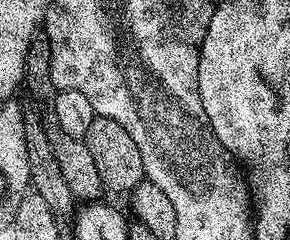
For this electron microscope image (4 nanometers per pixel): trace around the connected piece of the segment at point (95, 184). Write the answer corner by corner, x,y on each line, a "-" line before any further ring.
39,31
31,39
31,47
27,51
25,60
25,80
23,89
29,92
29,97
34,101
41,112
41,127
46,132
47,143
55,153
55,160
59,165
59,175
63,175
64,182
71,189
71,195
78,202
93,203
103,193
103,186
99,179
99,170
95,168
95,159
91,159
91,151
87,151
84,140
75,135
67,135
63,127
59,127
59,119
55,119
55,103
59,90
51,79
51,47
44,31

